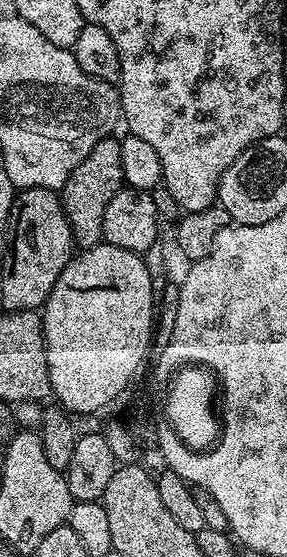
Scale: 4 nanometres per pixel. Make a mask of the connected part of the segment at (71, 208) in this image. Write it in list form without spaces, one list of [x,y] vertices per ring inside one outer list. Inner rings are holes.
[[[104,137],[96,141],[96,145],[92,145],[92,153],[88,153],[88,157],[84,157],[84,161],[72,169],[60,192],[70,232],[79,248],[94,247],[103,242],[104,209],[108,209],[108,201],[112,201],[112,197],[116,197],[123,186],[124,165],[120,165],[120,142],[114,137]]]

